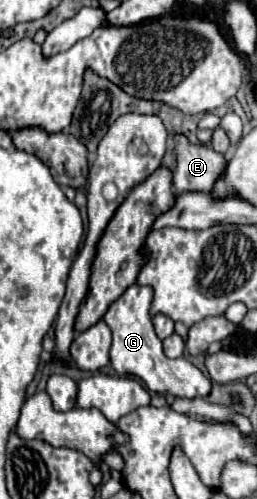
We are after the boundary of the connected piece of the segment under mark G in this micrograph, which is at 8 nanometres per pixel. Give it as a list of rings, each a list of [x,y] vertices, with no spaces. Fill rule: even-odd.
[[[131,285],[115,303],[109,305],[103,321],[113,331],[111,367],[119,375],[139,377],[151,393],[173,395],[173,397],[181,397],[181,399],[207,397],[213,389],[213,383],[211,383],[209,377],[205,377],[185,357],[177,357],[177,359],[165,357],[163,349],[161,349],[161,339],[155,335],[153,323],[151,323],[151,313],[149,313],[151,299],[153,299],[153,289],[151,287]]]

